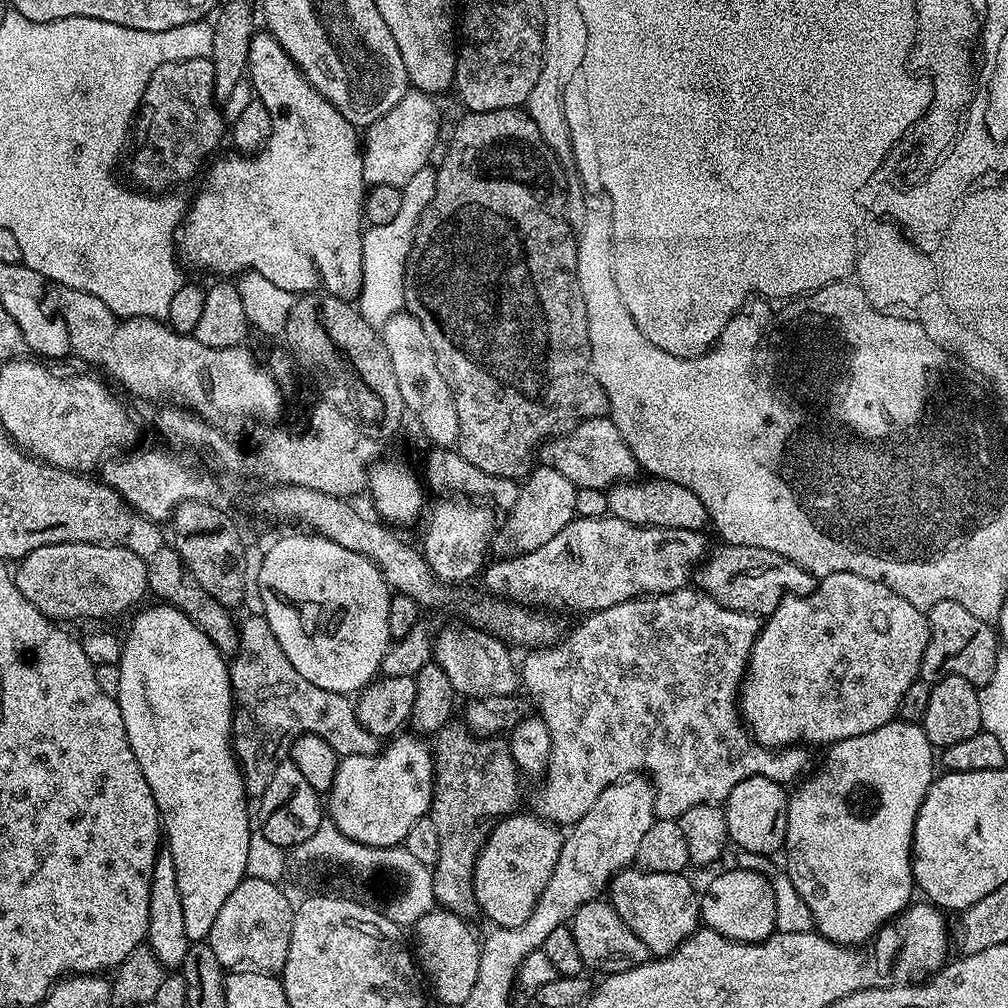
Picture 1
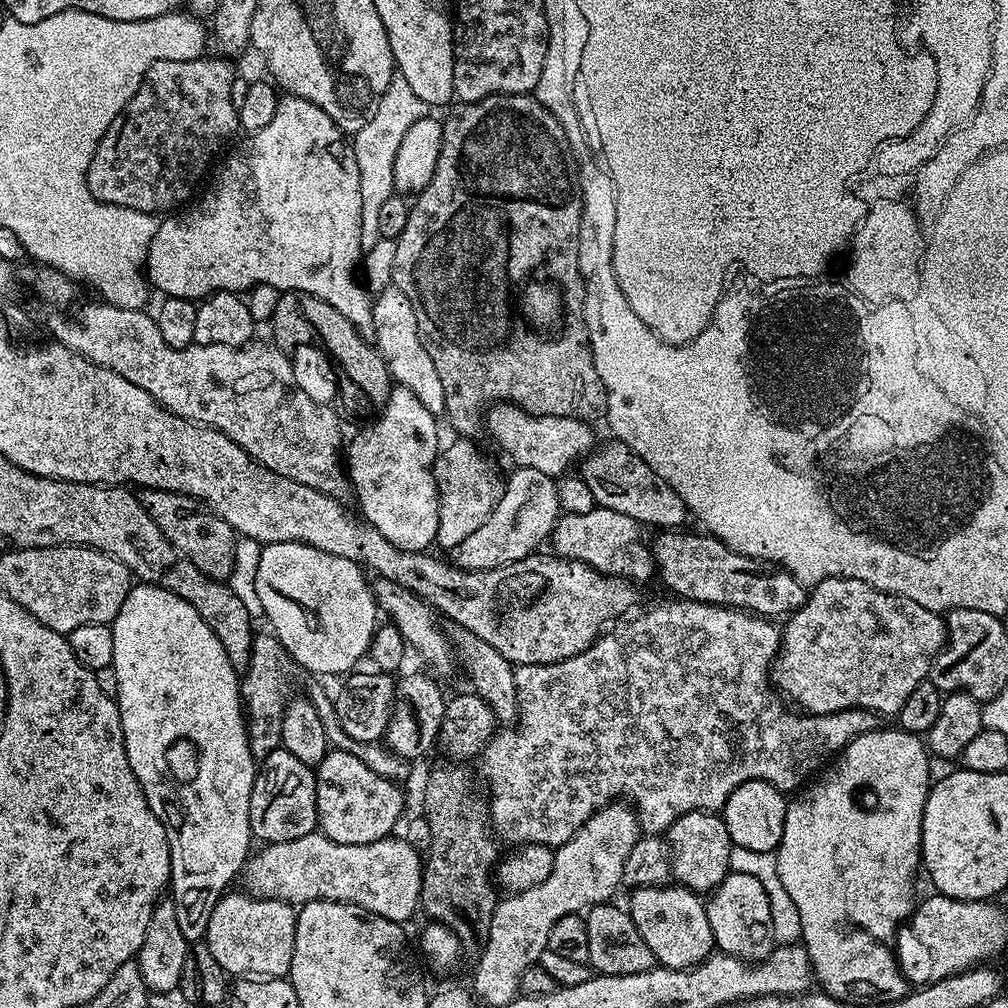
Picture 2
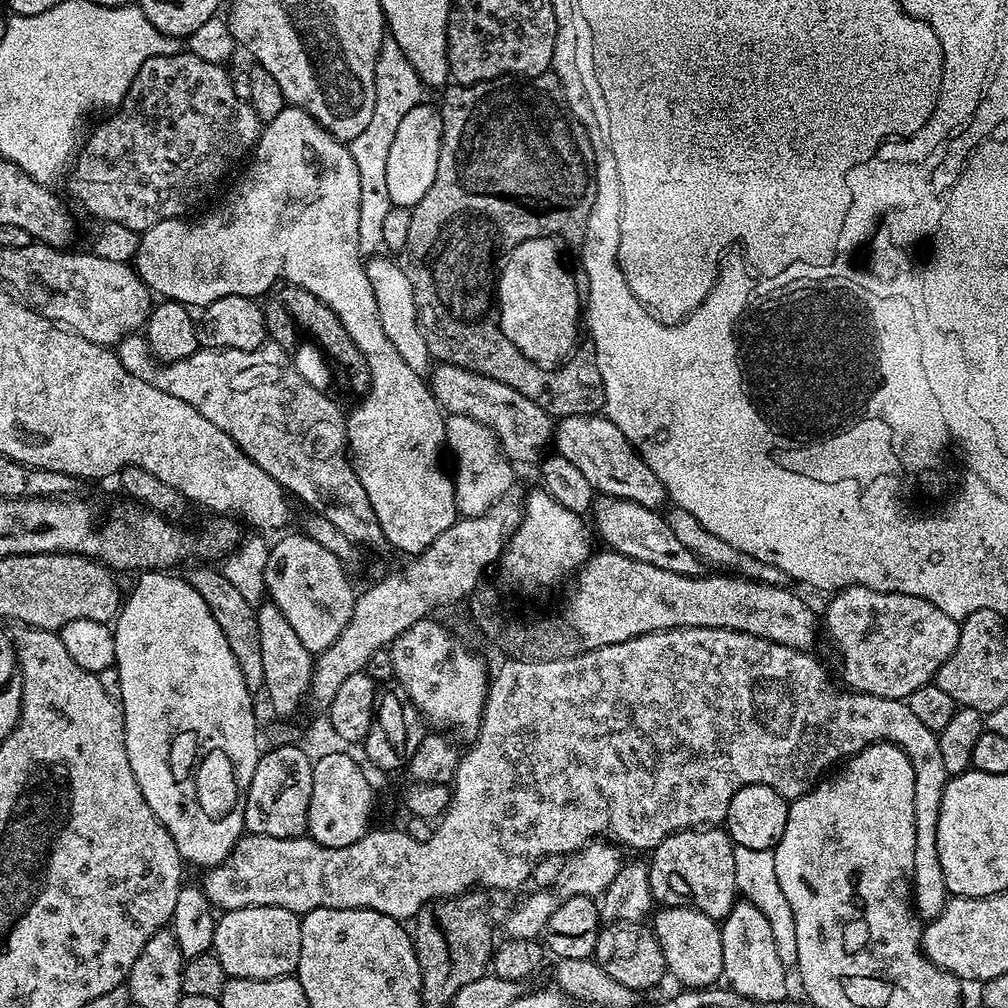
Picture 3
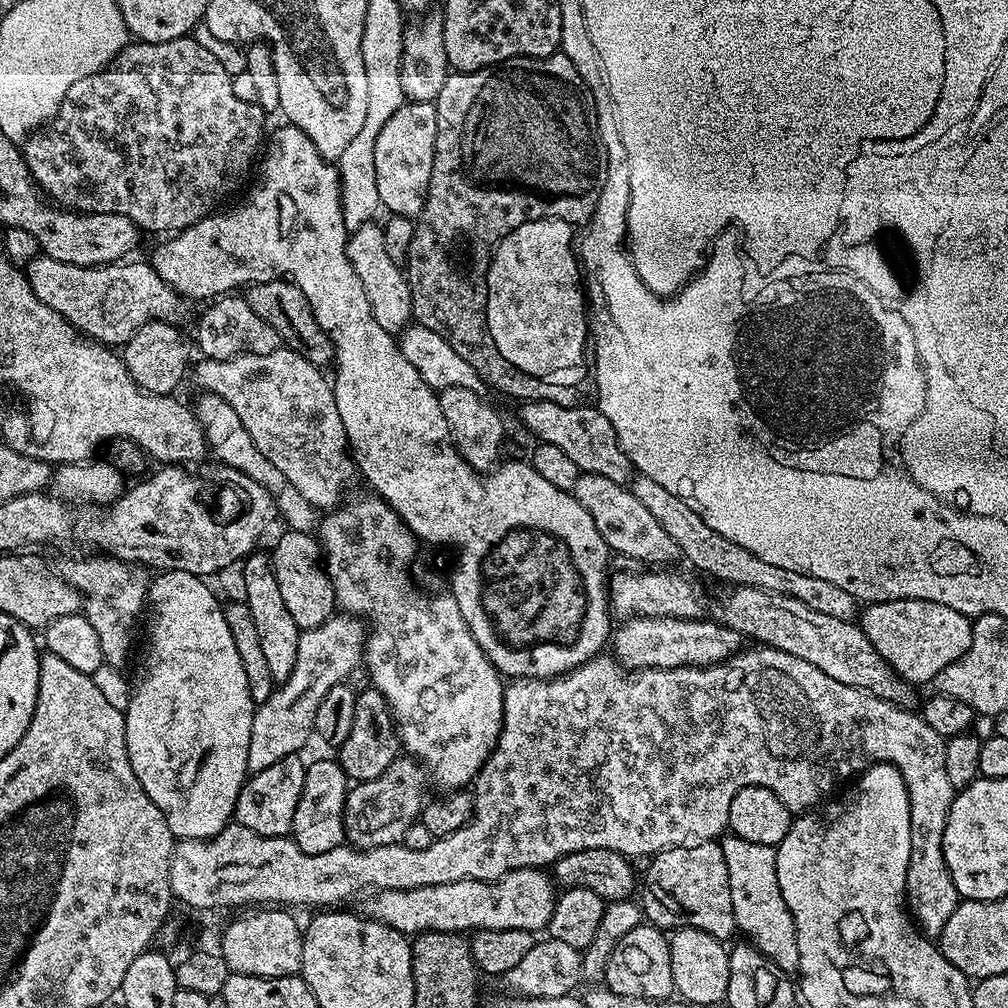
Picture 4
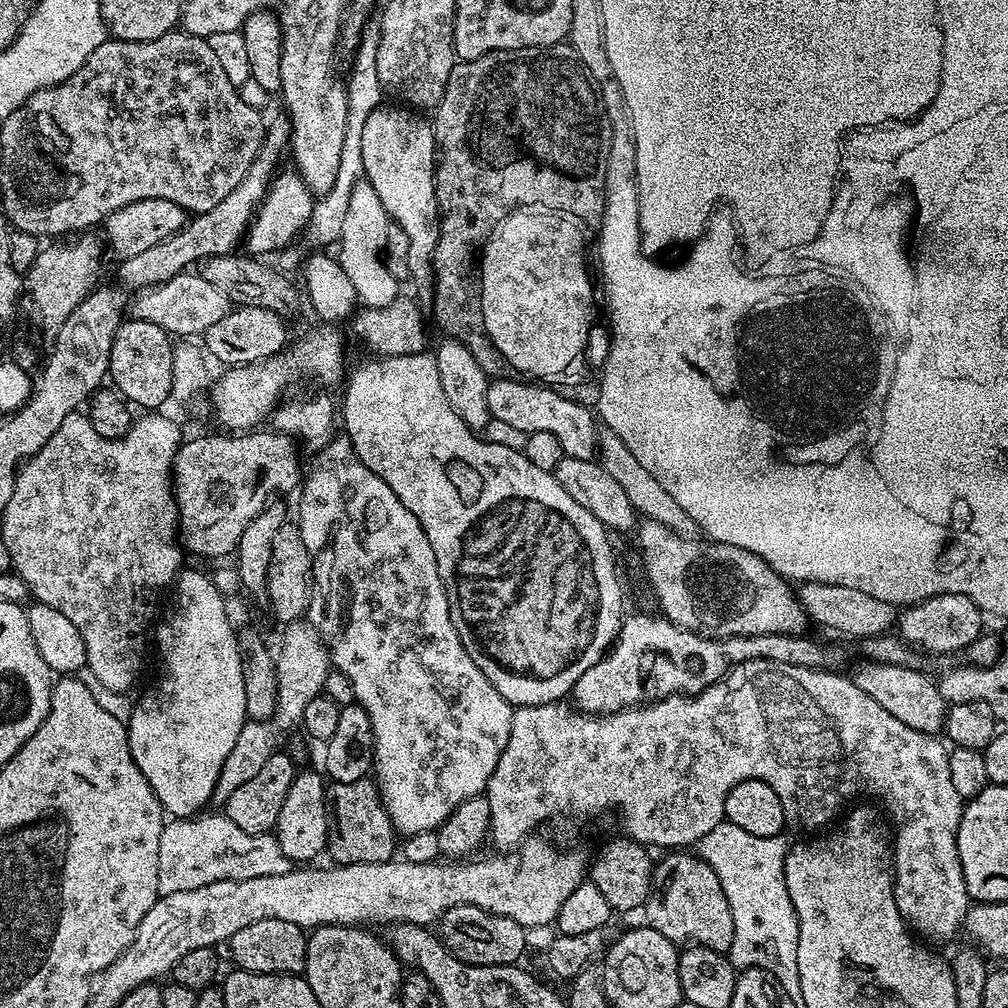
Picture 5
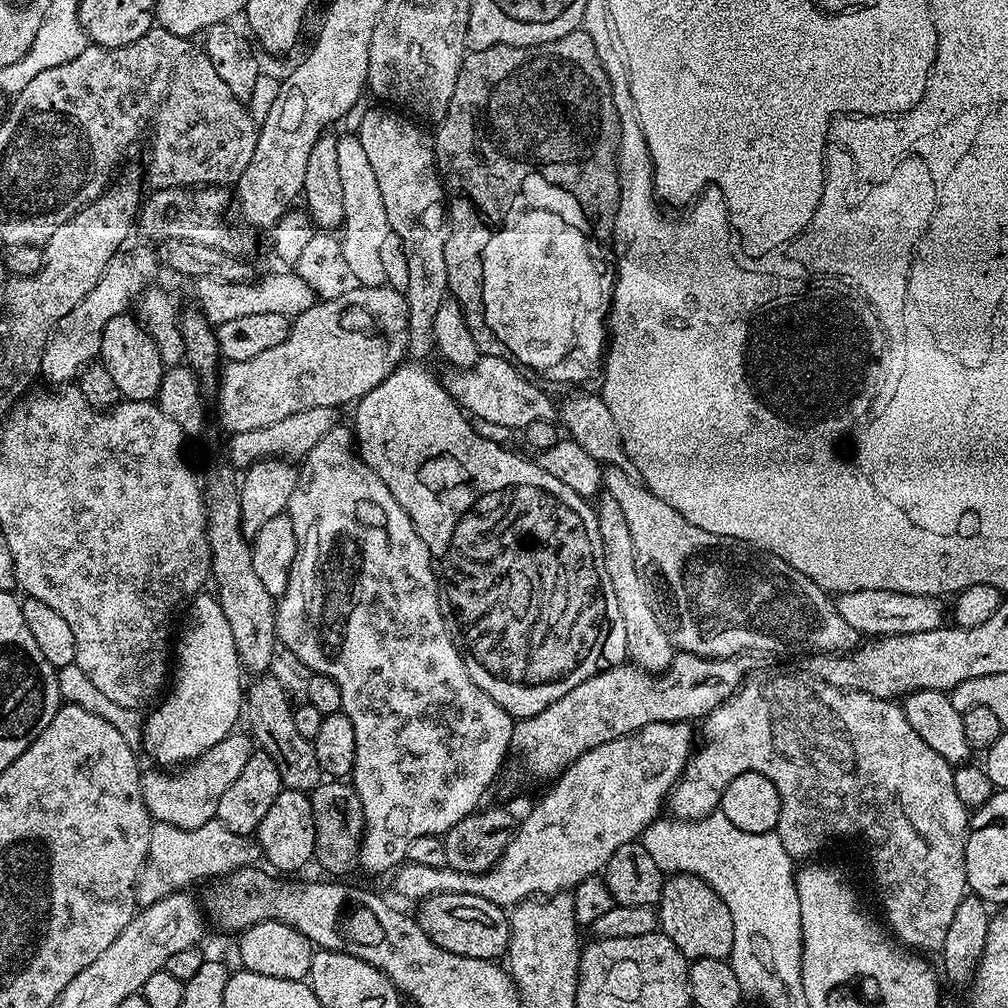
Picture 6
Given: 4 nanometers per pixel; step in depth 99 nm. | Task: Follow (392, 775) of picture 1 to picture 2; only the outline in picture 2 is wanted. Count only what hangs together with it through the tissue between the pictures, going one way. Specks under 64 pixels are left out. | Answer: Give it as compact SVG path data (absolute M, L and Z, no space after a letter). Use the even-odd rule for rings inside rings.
M339 750L329 751L328 755L322 758L322 762L315 765L314 771L316 773L316 823L319 831L323 832L326 838L334 842L358 846L389 839L395 833L392 831L395 830L396 823L404 812L404 796L400 793L401 785L397 781L387 780L374 774L374 770L370 770L370 766L365 766L363 762L358 762L354 754Z

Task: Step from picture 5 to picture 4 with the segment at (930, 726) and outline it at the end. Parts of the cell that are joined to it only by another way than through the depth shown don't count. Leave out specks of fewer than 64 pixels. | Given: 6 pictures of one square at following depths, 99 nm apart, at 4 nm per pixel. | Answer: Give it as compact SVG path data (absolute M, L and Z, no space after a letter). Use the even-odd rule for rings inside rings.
M745 584L733 587L731 591L720 608L719 623L742 637L753 636L756 639L753 641L761 645L794 654L794 658L802 658L802 662L818 666L818 670L822 670L822 674L830 674L834 682L866 690L886 702L900 705L901 708L913 707L917 689L901 678L885 662L882 654L878 654L878 650L874 650L859 623L842 618L829 618L818 610L810 610L806 602L790 598L790 594L778 594Z

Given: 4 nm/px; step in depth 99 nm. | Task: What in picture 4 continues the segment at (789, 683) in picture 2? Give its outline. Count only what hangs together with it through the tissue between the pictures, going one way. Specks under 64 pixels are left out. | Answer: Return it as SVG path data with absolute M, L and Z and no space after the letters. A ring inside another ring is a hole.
M891 600L890 602L878 602L868 604L859 613L858 623L860 629L868 641L882 654L882 658L904 680L913 686L921 686L927 682L935 681L936 675L950 662L962 658L966 650L970 650L970 638L972 637L972 620L964 616L958 610L952 610L950 606L942 606L942 602L930 602L929 600Z

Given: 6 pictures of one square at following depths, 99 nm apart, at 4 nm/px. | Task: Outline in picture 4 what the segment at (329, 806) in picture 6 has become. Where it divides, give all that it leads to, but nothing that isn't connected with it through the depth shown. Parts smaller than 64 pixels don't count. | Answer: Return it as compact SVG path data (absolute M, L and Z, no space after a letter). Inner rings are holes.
M398 758L378 778L353 783L344 803L344 834L353 848L377 848L403 844L406 830L419 821L420 810L426 803L424 796L426 772L420 761Z

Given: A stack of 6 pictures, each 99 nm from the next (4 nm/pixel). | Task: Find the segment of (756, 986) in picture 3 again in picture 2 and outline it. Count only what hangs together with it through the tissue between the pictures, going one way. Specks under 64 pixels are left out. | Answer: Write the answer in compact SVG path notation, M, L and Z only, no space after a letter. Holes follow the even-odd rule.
M729 871L727 878L713 888L704 905L706 918L710 918L710 930L716 939L716 948L737 956L740 960L759 962L777 947L774 938L774 922L770 914L770 898L762 890L762 882L750 874Z

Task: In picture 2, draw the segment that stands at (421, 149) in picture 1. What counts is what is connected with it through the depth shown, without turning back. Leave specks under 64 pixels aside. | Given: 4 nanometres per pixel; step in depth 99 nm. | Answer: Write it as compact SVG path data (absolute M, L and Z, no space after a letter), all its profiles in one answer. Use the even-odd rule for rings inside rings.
M393 75L390 86L386 86L386 94L382 94L382 102L378 102L378 110L374 110L374 118L362 126L350 140L354 150L354 158L358 162L358 182L360 183L360 247L367 250L381 240L378 230L378 210L386 198L396 192L394 182L394 162L398 148L405 138L410 126L422 119L426 114L426 106L422 98L414 95L414 90L406 82L406 78Z

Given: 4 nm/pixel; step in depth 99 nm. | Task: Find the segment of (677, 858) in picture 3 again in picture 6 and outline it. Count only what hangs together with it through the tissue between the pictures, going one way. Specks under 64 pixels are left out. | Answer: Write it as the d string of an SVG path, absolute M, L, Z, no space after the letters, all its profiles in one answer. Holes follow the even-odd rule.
M685 872L669 875L664 882L658 905L658 928L678 946L689 961L698 958L728 960L734 946L734 918L726 910L726 902L702 878Z

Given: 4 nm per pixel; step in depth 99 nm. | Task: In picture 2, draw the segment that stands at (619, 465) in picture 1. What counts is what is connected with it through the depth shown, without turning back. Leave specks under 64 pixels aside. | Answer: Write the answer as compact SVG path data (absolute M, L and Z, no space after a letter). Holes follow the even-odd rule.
M503 402L487 409L487 428L517 467L537 469L553 478L563 477L574 460L588 455L596 444L593 427L587 421L558 415L534 416L515 404Z

